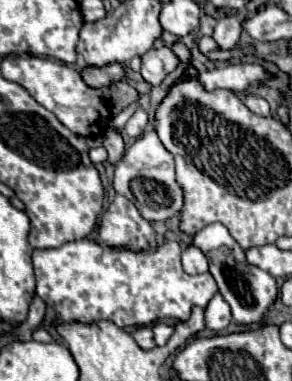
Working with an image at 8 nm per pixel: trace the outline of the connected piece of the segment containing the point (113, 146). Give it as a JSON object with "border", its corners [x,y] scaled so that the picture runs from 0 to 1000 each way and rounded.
{"border":[[[390,336],[363,341],[356,346],[356,388],[370,394],[370,425],[363,430],[404,425],[418,415],[418,404],[425,404],[425,362],[418,362],[418,352],[397,346]]]}

